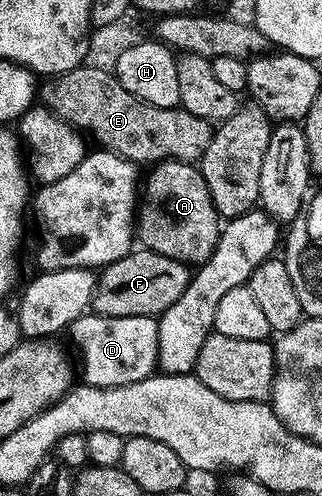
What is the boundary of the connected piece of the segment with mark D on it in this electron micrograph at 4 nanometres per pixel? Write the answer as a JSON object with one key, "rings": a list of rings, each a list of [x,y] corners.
{"rings":[[[84,313],[71,324],[69,334],[83,362],[82,382],[89,387],[120,387],[146,379],[156,370],[159,324],[152,316],[105,317]]]}

